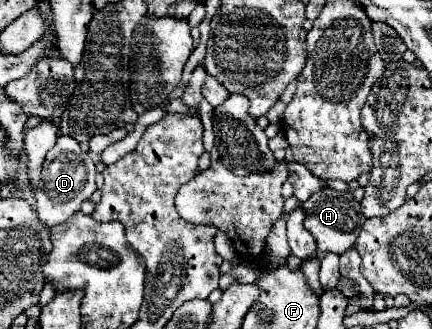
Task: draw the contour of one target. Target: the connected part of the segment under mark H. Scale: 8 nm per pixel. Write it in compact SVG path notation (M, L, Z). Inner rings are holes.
M333 188L321 190L315 196L311 196L307 202L301 204L307 218L305 218L305 228L313 234L317 242L317 254L323 252L333 252L333 254L345 254L349 248L355 248L355 240L359 236L359 230L365 222L365 216L361 212L359 202L355 202L351 192L337 192Z

